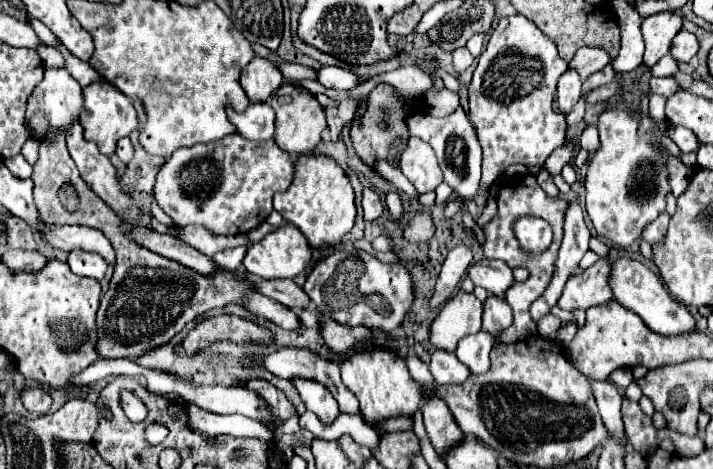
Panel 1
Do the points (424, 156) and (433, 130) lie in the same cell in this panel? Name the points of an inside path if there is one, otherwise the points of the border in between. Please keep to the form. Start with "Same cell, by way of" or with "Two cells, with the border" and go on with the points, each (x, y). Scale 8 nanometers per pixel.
Two cells, with the border (412, 137), (420, 138), (423, 142), (426, 142), (429, 146), (431, 146), (431, 148), (435, 151), (439, 166), (443, 171), (444, 181)

